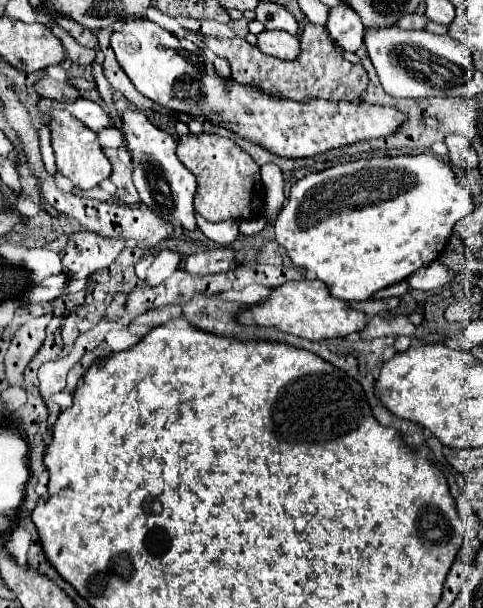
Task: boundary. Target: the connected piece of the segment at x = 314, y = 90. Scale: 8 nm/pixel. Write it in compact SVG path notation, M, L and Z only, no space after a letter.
M311 21L303 27L303 31L299 35L301 53L293 61L285 61L285 59L265 55L255 45L249 45L245 39L239 39L239 37L221 39L221 37L203 35L199 31L195 31L195 33L185 31L185 37L203 41L215 55L221 55L221 57L229 59L235 79L259 85L261 89L267 89L269 93L279 93L279 95L291 97L295 101L305 101L305 99L311 99L311 97L327 97L327 99L333 99L333 101L341 101L341 99L357 101L361 97L361 93L365 91L365 87L367 87L365 67L349 63L337 51L333 41L327 37L327 31L323 29L323 25L317 25L317 23L311 23Z

